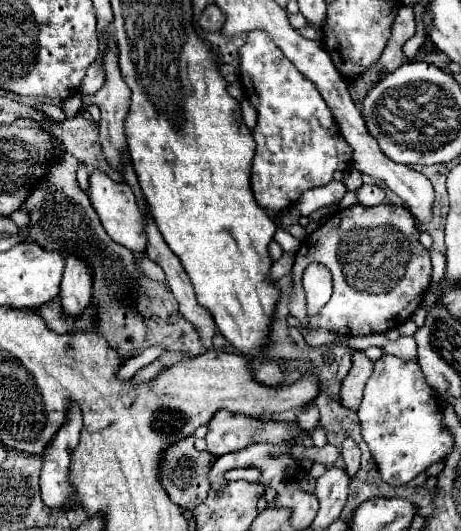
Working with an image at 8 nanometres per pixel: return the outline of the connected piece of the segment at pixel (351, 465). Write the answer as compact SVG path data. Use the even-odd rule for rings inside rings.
M347 437L343 441L341 455L343 455L343 461L345 461L345 471L349 473L349 477L355 477L357 471L359 471L359 465L361 465L361 451L351 437Z

